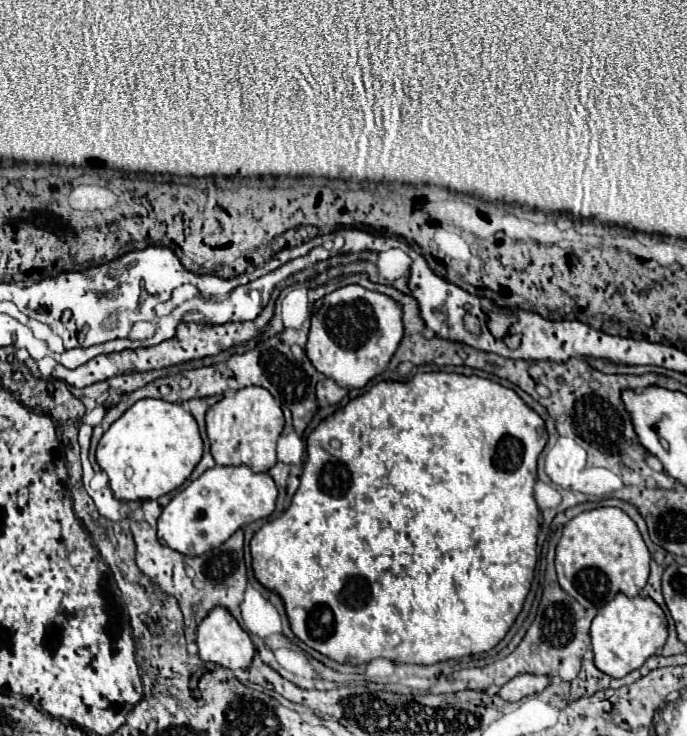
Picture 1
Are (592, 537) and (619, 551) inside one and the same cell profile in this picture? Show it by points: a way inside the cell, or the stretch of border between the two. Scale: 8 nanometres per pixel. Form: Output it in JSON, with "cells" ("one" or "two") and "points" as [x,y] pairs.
{"cells":"one","points":[[604,546]]}

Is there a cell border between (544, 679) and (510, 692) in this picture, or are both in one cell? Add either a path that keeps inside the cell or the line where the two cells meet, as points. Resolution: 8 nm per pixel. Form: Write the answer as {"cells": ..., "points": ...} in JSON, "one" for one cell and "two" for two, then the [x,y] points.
{"cells":"one","points":[[527,684]]}

